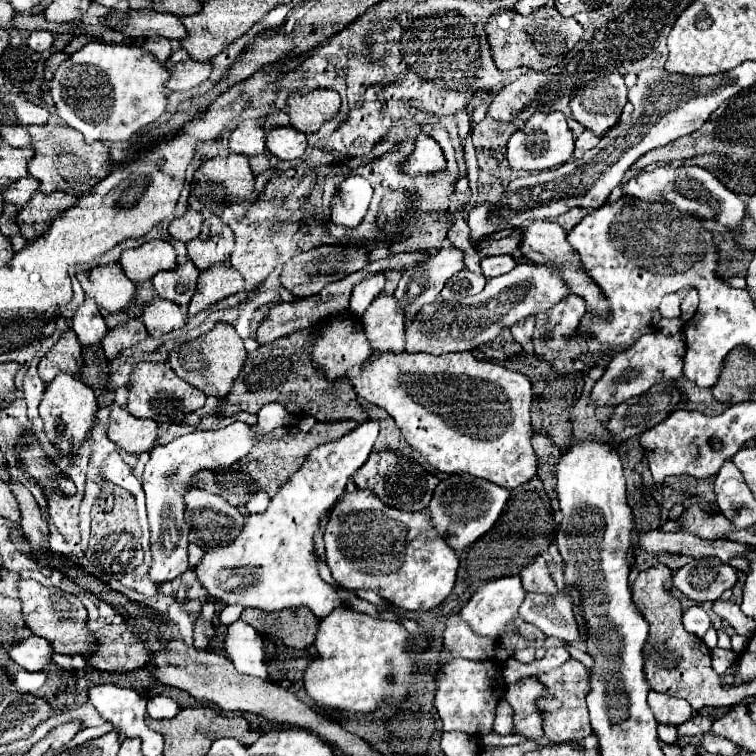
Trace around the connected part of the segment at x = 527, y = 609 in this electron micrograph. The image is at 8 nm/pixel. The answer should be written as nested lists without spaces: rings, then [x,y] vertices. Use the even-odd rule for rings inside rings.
[[[568,587],[554,595],[528,593],[520,607],[520,617],[528,623],[534,623],[544,635],[558,637],[568,643],[578,639],[580,627],[576,623]]]

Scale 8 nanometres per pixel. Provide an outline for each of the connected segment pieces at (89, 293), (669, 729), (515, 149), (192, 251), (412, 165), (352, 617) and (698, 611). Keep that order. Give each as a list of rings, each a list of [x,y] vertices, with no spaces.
[[[116,261],[92,267],[88,271],[78,269],[76,277],[86,291],[86,297],[92,297],[98,307],[110,313],[126,309],[130,299],[134,297],[134,283],[126,279],[120,263]]]
[[[658,723],[658,739],[664,743],[676,743],[676,727]]]
[[[536,111],[530,121],[524,123],[522,129],[518,129],[508,139],[508,153],[506,159],[512,169],[524,169],[524,171],[542,171],[542,169],[554,169],[564,165],[574,153],[574,137],[566,123],[566,117],[560,111]]]
[[[210,215],[202,223],[202,233],[186,243],[186,247],[194,265],[200,271],[206,271],[228,261],[228,255],[234,249],[234,233],[218,215]]]
[[[418,133],[414,137],[414,149],[412,153],[400,163],[400,167],[404,169],[406,175],[438,175],[442,171],[446,171],[446,157],[440,149],[440,145],[424,133]]]
[[[340,607],[320,621],[316,635],[318,657],[304,675],[306,693],[324,707],[374,711],[386,699],[400,701],[412,681],[412,653],[406,649],[408,631],[398,621],[378,621],[370,615]]]
[[[694,605],[688,611],[684,611],[682,625],[684,625],[684,629],[688,633],[702,637],[708,631],[708,627],[710,627],[710,617],[708,617],[708,613],[700,605]]]

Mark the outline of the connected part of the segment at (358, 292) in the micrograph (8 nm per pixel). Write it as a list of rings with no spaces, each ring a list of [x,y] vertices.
[[[376,273],[360,281],[350,295],[350,311],[360,317],[368,309],[368,305],[382,293],[382,289],[384,289],[384,273]]]

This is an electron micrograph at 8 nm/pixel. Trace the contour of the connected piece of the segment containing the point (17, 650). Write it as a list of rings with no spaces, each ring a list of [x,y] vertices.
[[[30,635],[20,643],[14,643],[10,649],[10,657],[26,671],[46,669],[52,663],[50,653],[52,653],[50,643],[38,635]]]

